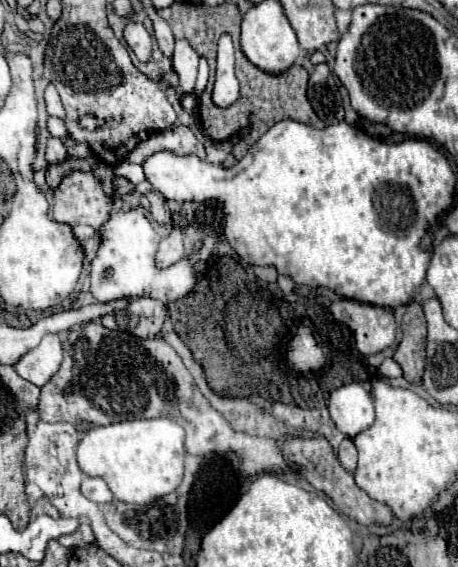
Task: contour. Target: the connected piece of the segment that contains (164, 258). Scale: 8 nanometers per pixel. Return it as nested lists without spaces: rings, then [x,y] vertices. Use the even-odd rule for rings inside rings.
[[[171,229],[171,233],[159,243],[157,267],[169,267],[183,257],[183,235],[181,229]]]

